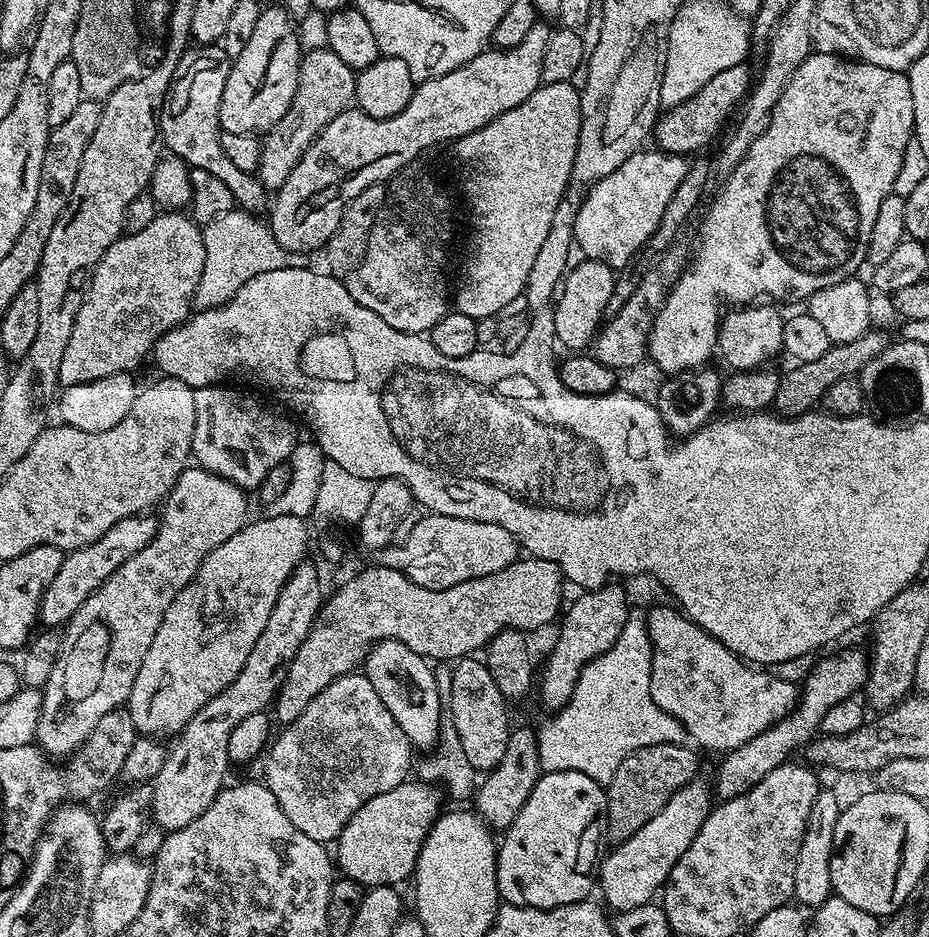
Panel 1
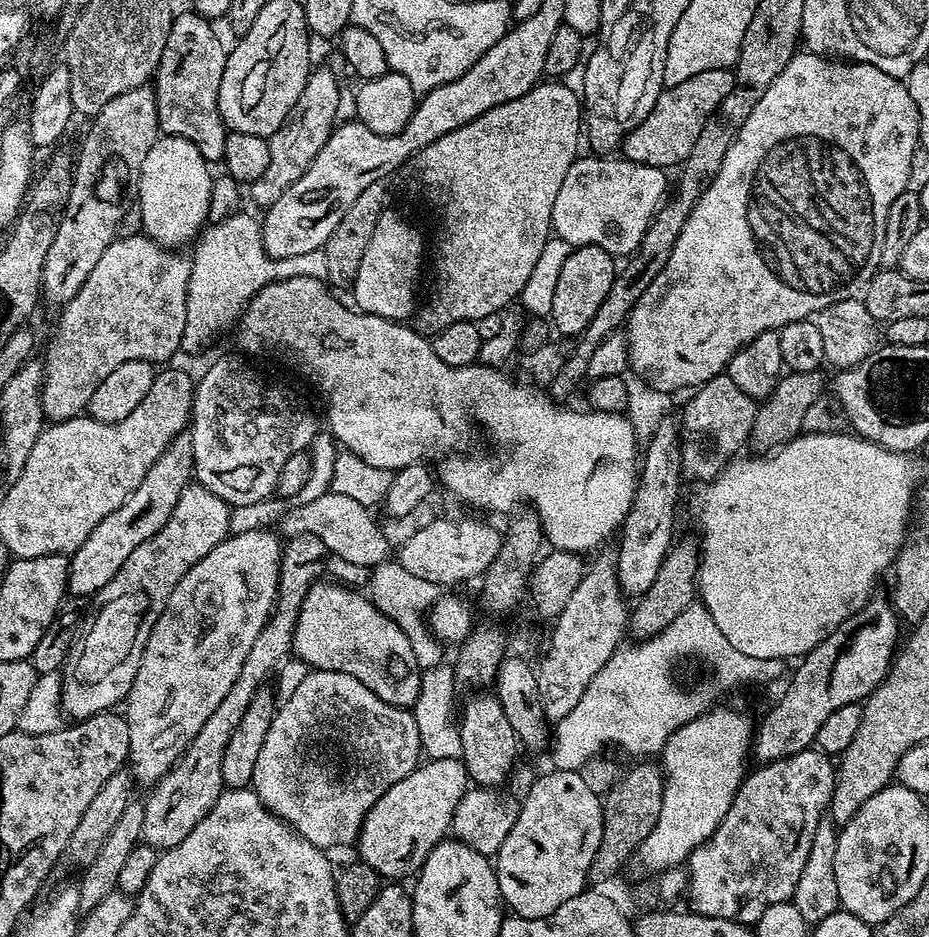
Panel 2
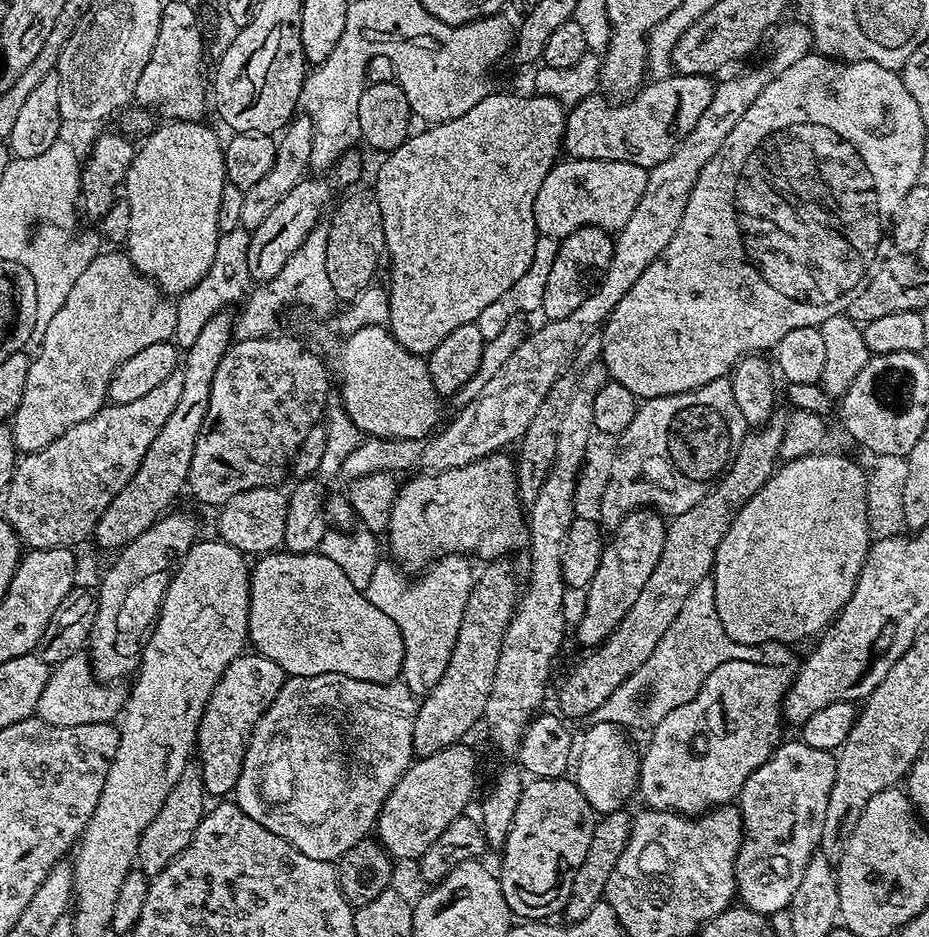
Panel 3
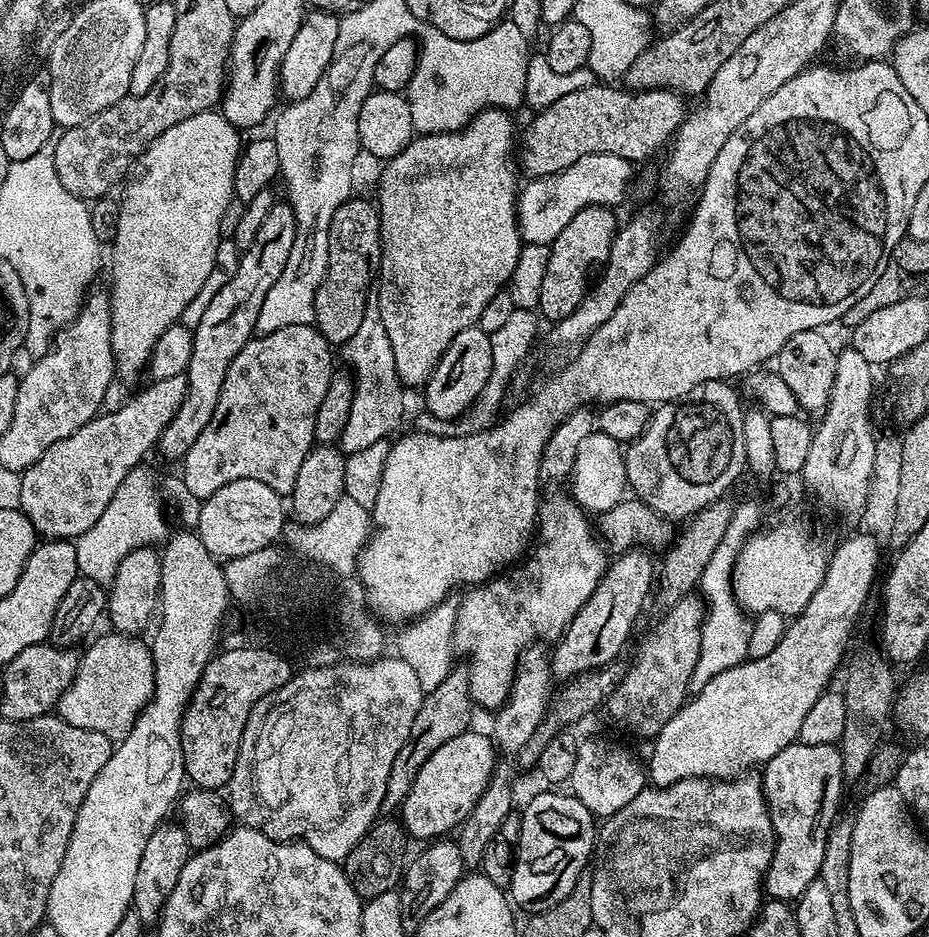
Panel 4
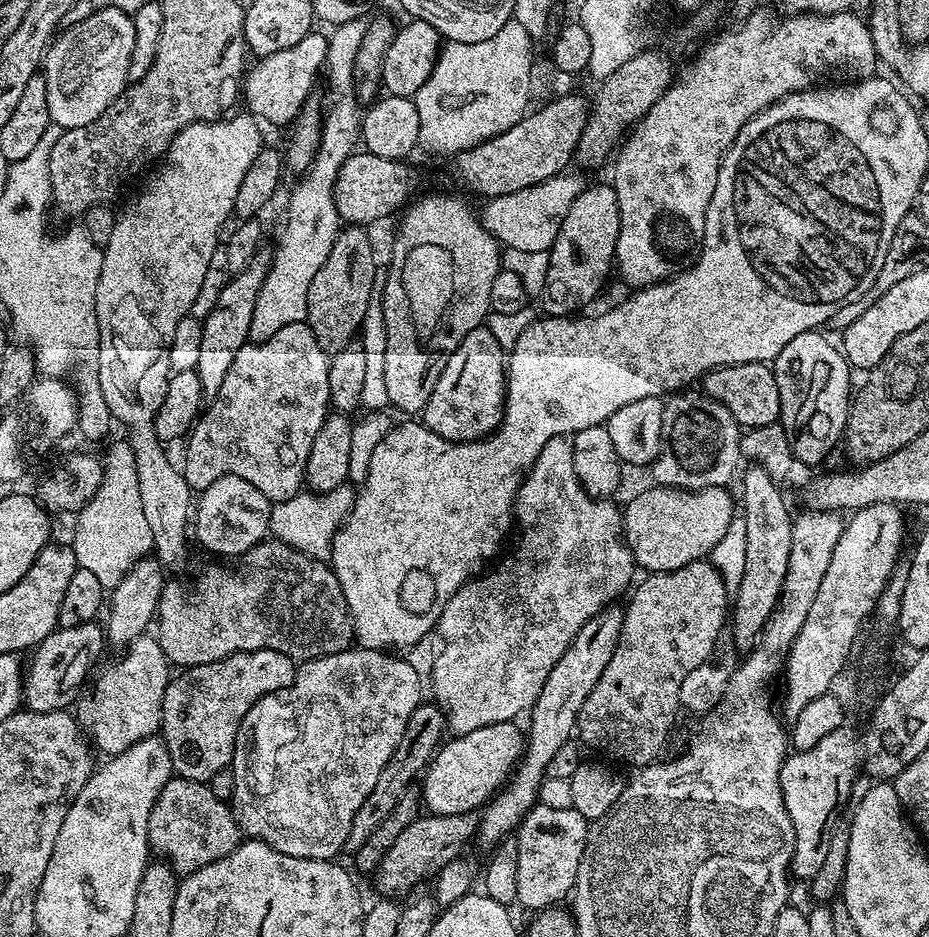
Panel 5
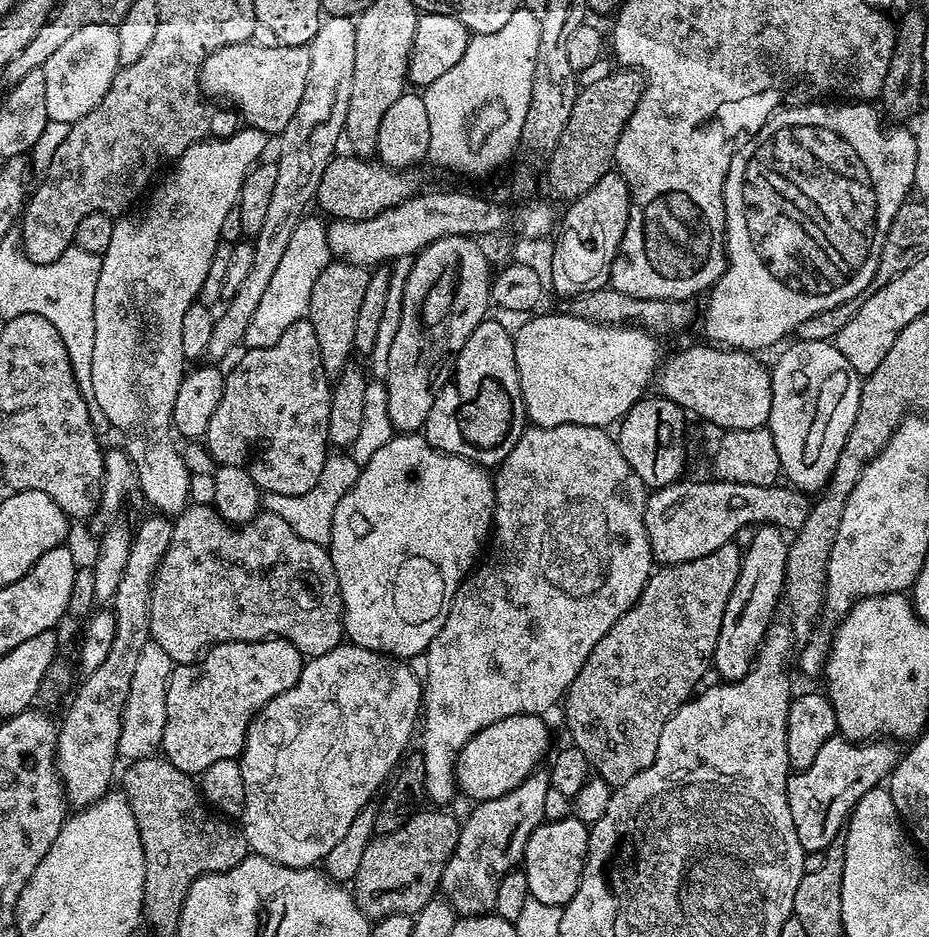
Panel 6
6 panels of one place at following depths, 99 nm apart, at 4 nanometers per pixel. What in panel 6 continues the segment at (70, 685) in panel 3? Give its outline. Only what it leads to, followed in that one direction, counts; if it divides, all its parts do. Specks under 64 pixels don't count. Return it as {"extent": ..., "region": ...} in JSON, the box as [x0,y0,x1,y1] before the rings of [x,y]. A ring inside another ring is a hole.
{"extent":[118,642,173,761],"region":[[[149,642],[142,646],[142,654],[130,682],[130,694],[122,714],[122,730],[118,738],[118,750],[125,761],[145,760],[161,751],[166,730],[166,690],[173,670],[172,659],[162,646]]]}

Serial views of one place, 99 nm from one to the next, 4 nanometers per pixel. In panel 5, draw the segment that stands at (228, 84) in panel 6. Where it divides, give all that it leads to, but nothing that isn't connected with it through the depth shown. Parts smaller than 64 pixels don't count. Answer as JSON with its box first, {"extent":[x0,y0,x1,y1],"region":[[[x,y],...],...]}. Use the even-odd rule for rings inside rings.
{"extent":[242,30,328,125],"region":[[[313,30],[302,38],[302,42],[294,42],[286,50],[278,50],[274,54],[257,59],[256,65],[247,69],[242,80],[242,100],[248,103],[247,111],[257,121],[268,124],[291,125],[299,116],[305,104],[309,103],[312,87],[316,79],[321,79],[322,69],[328,58],[328,36]]]}

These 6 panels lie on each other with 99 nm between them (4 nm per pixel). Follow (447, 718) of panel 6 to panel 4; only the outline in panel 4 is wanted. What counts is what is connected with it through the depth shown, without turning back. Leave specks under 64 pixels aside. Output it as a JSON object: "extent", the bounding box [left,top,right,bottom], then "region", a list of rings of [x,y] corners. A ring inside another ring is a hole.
{"extent":[452,495,610,710],"region":[[[567,495],[552,496],[543,501],[538,513],[538,540],[540,536],[541,544],[536,549],[533,547],[515,566],[509,567],[503,574],[492,577],[491,580],[469,587],[465,596],[459,597],[459,608],[457,610],[457,622],[453,628],[452,646],[457,653],[460,652],[464,656],[468,656],[467,670],[468,670],[468,685],[470,686],[470,695],[477,705],[480,704],[489,710],[495,710],[504,705],[506,698],[512,689],[512,680],[516,677],[517,665],[520,663],[521,657],[524,655],[529,646],[535,645],[537,642],[544,642],[540,640],[549,640],[555,642],[564,635],[564,631],[568,629],[568,624],[574,618],[574,614],[578,614],[578,610],[582,606],[586,606],[586,598],[590,598],[590,594],[594,594],[594,590],[598,586],[598,582],[604,577],[604,571],[608,568],[610,563],[609,557],[606,555],[605,549],[602,547],[601,541],[598,539],[597,533],[594,531],[594,524],[588,520],[583,508],[575,503],[572,498]]]}

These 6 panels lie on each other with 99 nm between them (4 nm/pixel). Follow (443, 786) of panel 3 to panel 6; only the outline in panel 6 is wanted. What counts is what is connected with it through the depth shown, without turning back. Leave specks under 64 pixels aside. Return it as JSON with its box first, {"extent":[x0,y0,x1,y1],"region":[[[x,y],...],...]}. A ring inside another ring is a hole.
{"extent":[456,714,549,802],"region":[[[521,714],[502,718],[498,722],[486,726],[486,730],[478,730],[478,734],[474,734],[474,738],[470,738],[470,742],[466,742],[466,746],[462,746],[456,759],[457,789],[461,793],[465,792],[472,802],[493,800],[494,798],[502,798],[502,794],[510,794],[510,790],[514,790],[514,786],[518,786],[526,777],[532,775],[543,765],[540,763],[543,762],[544,755],[546,755],[545,760],[549,755],[548,728],[540,720],[543,719],[536,714]]]}

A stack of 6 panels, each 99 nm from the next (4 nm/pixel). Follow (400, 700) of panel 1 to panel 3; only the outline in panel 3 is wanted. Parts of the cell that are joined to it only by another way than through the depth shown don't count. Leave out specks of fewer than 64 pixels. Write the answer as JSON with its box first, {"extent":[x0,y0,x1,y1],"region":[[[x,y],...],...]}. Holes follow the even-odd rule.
{"extent":[248,550,403,684],"region":[[[275,550],[269,552],[267,555],[263,555],[257,562],[259,562],[258,566],[253,567],[252,573],[252,581],[250,581],[250,610],[248,611],[248,638],[253,648],[259,655],[265,656],[266,658],[270,658],[270,662],[278,662],[278,666],[282,666],[282,670],[288,676],[317,676],[318,674],[346,674],[346,678],[358,678],[359,680],[365,680],[366,682],[378,682],[379,684],[390,684],[401,679],[401,672],[403,670],[403,640],[402,640],[402,632],[399,630],[398,626],[394,624],[392,618],[389,615],[382,614],[381,610],[378,610],[377,607],[373,605],[370,601],[367,600],[365,593],[358,589],[354,588],[353,583],[350,582],[350,579],[346,576],[345,571],[342,570],[342,567],[338,566],[337,563],[333,561],[333,559],[324,557],[320,551],[315,552],[289,552],[287,550]]]}

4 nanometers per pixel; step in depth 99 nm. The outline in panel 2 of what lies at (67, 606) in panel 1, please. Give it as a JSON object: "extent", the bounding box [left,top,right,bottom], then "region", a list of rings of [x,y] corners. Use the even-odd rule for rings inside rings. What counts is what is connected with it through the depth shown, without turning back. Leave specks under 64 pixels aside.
{"extent":[68,435,193,596],"region":[[[191,435],[175,436],[171,446],[154,462],[154,466],[146,470],[146,478],[138,482],[130,498],[126,498],[126,502],[122,502],[114,514],[106,514],[106,518],[102,518],[102,522],[90,530],[90,538],[86,538],[86,542],[82,542],[82,546],[71,553],[68,562],[68,592],[71,595],[92,596],[95,592],[96,595],[103,593],[114,574],[122,570],[122,562],[126,562],[126,558],[130,558],[130,554],[134,554],[142,542],[154,538],[154,534],[166,526],[180,493],[193,479],[193,458]]]}

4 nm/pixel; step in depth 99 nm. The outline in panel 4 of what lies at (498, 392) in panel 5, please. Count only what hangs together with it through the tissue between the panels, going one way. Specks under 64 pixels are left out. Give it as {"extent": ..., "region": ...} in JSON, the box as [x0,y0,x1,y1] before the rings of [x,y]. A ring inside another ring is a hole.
{"extent":[423,326,491,419],"region":[[[479,326],[462,330],[454,342],[442,354],[434,374],[427,384],[423,385],[424,404],[426,412],[440,419],[454,419],[468,411],[479,397],[483,387],[487,384],[491,372],[491,338],[489,333],[483,332]]]}

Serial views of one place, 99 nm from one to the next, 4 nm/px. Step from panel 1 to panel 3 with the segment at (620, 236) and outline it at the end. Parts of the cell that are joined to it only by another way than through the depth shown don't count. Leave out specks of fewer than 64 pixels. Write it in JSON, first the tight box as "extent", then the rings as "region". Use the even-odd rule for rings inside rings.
{"extent":[534,159,647,241],"region":[[[561,159],[552,167],[550,174],[546,174],[546,182],[542,182],[538,198],[534,198],[537,233],[541,236],[552,236],[558,241],[585,226],[600,228],[609,234],[619,233],[620,229],[626,226],[626,222],[630,222],[630,214],[634,214],[634,206],[638,206],[638,198],[642,198],[642,190],[646,190],[647,177],[647,168],[634,166],[630,162]]]}

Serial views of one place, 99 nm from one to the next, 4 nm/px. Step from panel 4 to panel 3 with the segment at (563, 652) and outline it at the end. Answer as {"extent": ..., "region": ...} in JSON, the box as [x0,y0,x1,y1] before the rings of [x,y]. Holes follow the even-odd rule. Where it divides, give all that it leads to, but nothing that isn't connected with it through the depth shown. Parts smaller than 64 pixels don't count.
{"extent":[576,507,667,650],"region":[[[644,507],[630,513],[620,527],[611,533],[605,543],[598,570],[586,589],[588,597],[584,600],[584,613],[576,628],[576,640],[585,644],[585,649],[591,650],[603,644],[622,622],[622,618],[626,618],[638,594],[642,594],[642,586],[646,586],[650,574],[654,574],[658,558],[662,558],[667,530],[665,517],[653,507]]]}

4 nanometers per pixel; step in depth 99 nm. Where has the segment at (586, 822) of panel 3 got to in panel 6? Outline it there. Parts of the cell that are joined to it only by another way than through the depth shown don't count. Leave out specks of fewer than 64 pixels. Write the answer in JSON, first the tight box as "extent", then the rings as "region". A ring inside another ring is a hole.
{"extent":[522,815,589,906],"region":[[[574,815],[561,820],[545,820],[530,834],[522,861],[522,871],[528,883],[531,899],[561,906],[570,902],[582,878],[584,860],[588,857],[589,825]]]}

